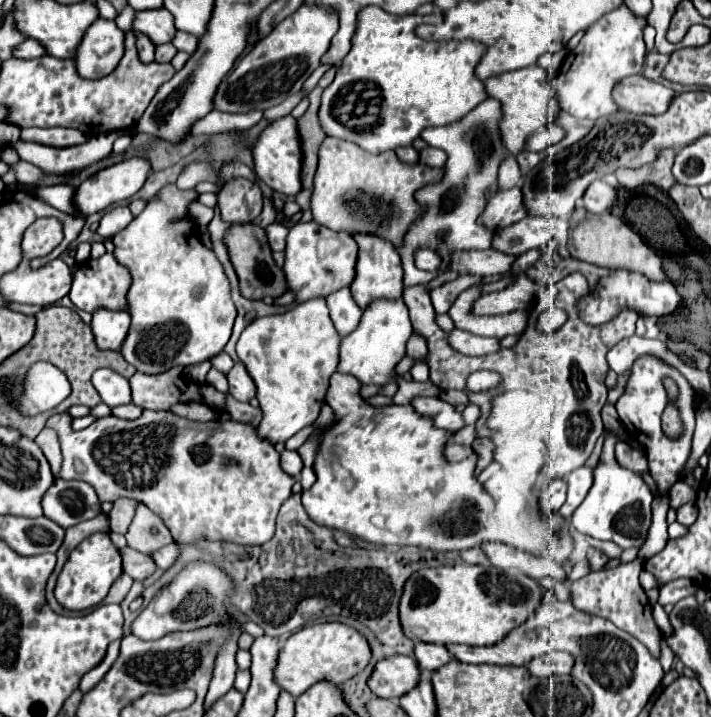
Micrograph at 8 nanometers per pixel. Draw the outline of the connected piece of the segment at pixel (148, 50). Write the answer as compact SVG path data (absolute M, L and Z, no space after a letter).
M134 31L134 35L136 35L136 49L138 49L140 59L144 63L154 61L154 43L146 35L142 35L140 31Z

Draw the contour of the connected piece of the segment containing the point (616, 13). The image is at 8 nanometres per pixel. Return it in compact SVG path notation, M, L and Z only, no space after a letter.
M626 5L602 15L602 19L594 21L580 39L574 51L568 51L556 79L556 95L562 111L580 117L580 119L600 119L602 115L614 115L614 111L622 111L614 105L612 87L624 77L638 75L644 63L644 27L646 17L634 15Z

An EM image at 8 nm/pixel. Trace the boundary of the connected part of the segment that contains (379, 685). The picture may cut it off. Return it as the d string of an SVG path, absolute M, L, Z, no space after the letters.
M394 655L382 659L374 667L368 685L376 697L400 699L402 695L406 695L406 691L412 691L416 687L418 677L420 667L414 657Z

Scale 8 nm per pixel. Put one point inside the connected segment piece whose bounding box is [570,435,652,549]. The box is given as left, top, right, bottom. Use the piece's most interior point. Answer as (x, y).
(617, 508)

